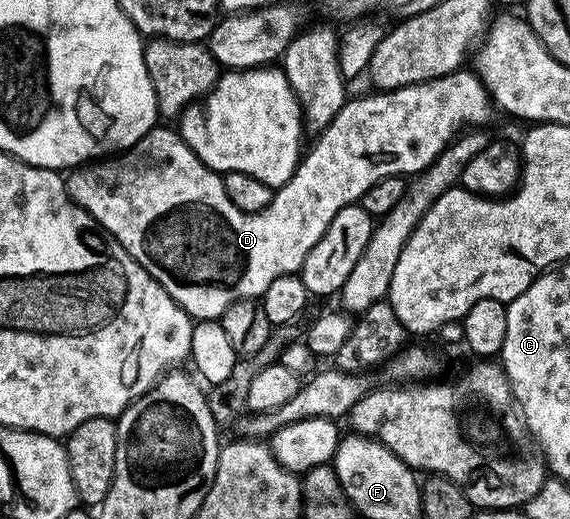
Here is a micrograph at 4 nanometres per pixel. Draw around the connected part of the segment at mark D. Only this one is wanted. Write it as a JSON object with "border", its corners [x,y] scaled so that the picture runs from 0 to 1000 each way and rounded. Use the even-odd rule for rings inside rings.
{"border":[[[826,135],[791,139],[784,146],[775,146],[765,154],[749,154],[742,162],[719,162],[709,170],[665,173],[656,181],[660,185],[637,185],[632,193],[611,191],[591,220],[591,227],[584,227],[579,243],[570,252],[558,256],[554,270],[560,272],[540,293],[537,287],[535,299],[526,306],[518,333],[507,343],[507,351],[500,358],[481,364],[472,397],[461,408],[425,408],[416,397],[409,397],[409,389],[402,389],[402,374],[395,374],[389,337],[375,331],[372,324],[358,320],[346,304],[342,291],[323,274],[312,252],[300,249],[298,254],[296,249],[284,247],[284,243],[274,243],[265,252],[256,254],[226,287],[186,304],[137,318],[116,341],[118,370],[132,391],[140,393],[328,599],[330,609],[344,618],[384,617],[395,605],[395,597],[402,597],[402,590],[409,590],[409,582],[460,574],[465,559],[472,559],[472,543],[479,543],[479,536],[523,526],[530,518],[542,482],[549,482],[549,474],[556,474],[556,466],[563,459],[563,451],[570,451],[577,428],[584,428],[584,420],[591,420],[591,412],[605,397],[635,387],[640,366],[647,366],[647,358],[654,358],[654,351],[684,339],[707,339],[716,335],[714,331],[725,331],[723,335],[742,331],[774,299],[779,285],[798,270],[802,256],[812,247],[811,239],[823,239],[816,243],[853,241],[854,222],[860,220],[861,208],[865,210],[865,195],[854,181],[854,168],[840,156],[839,146]]]}

